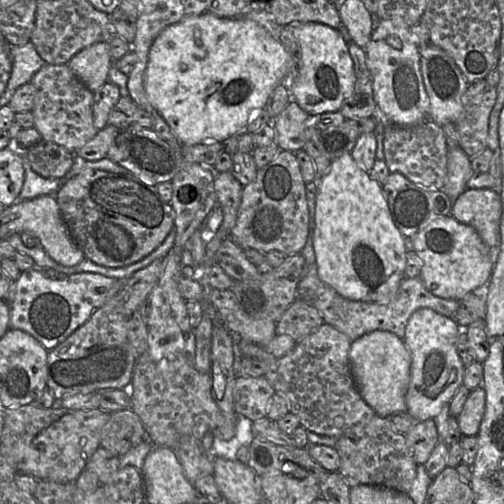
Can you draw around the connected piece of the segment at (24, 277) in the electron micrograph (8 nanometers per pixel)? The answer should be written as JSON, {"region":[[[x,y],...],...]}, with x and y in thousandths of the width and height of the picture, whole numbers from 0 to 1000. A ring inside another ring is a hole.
{"region":[[[75,532],[46,538],[38,552],[26,558],[12,587],[20,651],[63,665],[99,696],[208,603],[212,583],[230,558],[230,552],[181,540],[129,546],[125,554],[103,554]]]}

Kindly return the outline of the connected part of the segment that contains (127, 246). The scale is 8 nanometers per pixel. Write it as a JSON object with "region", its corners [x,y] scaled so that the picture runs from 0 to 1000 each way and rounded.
{"region":[[[171,335],[131,359],[105,389],[109,389],[113,397],[121,427],[133,448],[141,472],[163,496],[169,512],[200,528],[232,532],[264,524],[284,514],[302,502],[329,474],[337,458],[345,452],[347,423],[339,403],[327,401],[317,391],[310,369],[292,365],[288,359],[272,353],[268,347],[256,341],[226,343],[196,335]]]}

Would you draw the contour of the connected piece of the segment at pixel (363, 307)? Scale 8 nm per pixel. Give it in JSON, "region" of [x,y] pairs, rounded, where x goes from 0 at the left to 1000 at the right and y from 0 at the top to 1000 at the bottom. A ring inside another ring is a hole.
{"region":[[[627,353],[623,359],[607,365],[613,442],[609,478],[603,492],[597,496],[597,504],[605,512],[605,534],[601,538],[601,550],[591,563],[593,591],[623,607],[641,629],[643,641],[665,649],[669,655],[688,665],[698,679],[718,665],[742,655],[774,657],[800,673],[813,627],[831,611],[855,611],[903,635],[903,621],[911,607],[911,595],[883,593],[859,585],[843,571],[833,550],[812,552],[804,548],[794,562],[786,587],[768,603],[687,593],[635,554],[621,490],[631,359],[633,355]]]}

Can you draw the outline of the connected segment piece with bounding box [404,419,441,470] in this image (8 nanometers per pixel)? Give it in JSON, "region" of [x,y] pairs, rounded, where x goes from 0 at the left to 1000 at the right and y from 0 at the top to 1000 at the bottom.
{"region":[[[861,831],[827,837],[802,867],[825,919],[847,933],[845,919],[863,887],[875,877]]]}

